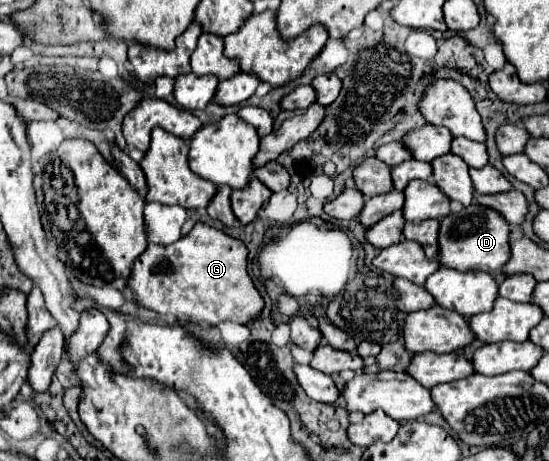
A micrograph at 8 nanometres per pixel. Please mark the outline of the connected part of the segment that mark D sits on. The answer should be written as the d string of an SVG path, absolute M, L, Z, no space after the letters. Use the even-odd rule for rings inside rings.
M471 203L461 213L447 215L439 227L439 263L457 271L495 273L509 261L509 225L493 209Z

